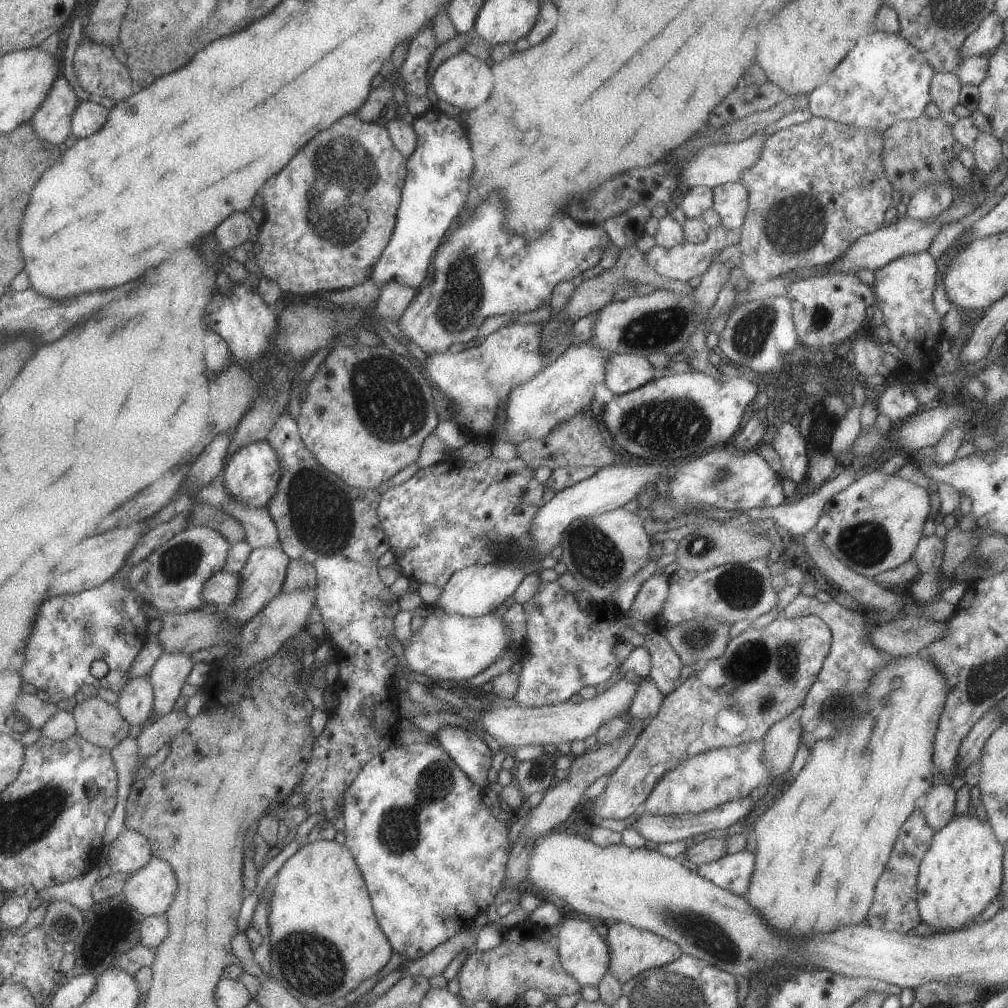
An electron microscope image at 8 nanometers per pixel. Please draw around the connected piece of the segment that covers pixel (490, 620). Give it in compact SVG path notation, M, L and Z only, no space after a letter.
M442 610L423 612L424 621L416 633L412 633L403 650L411 673L425 674L435 680L469 680L495 659L503 655L510 645L508 628L503 617L491 612L476 617L450 615Z

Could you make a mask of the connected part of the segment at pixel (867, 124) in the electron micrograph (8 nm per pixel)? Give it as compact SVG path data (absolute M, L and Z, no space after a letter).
M872 28L857 38L855 46L824 82L808 93L807 108L813 117L882 133L896 122L924 114L923 108L930 101L933 75L933 69L923 55L899 34Z

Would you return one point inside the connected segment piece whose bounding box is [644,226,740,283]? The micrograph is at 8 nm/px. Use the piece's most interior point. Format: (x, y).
(679, 263)

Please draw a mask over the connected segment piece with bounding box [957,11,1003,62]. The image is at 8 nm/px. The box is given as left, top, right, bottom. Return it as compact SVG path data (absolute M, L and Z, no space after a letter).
M991 11L974 30L969 33L967 38L962 42L962 45L957 51L958 60L991 54L1003 40L1001 23L998 21L998 16Z

